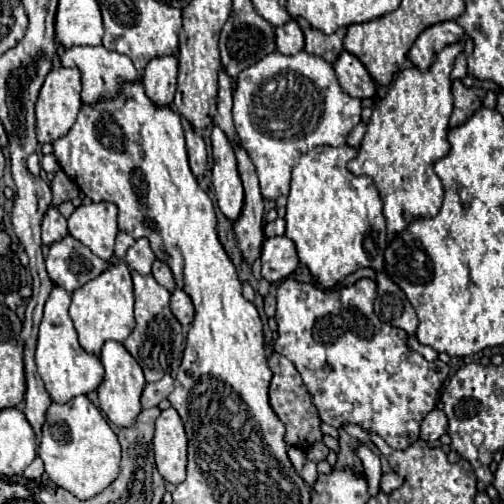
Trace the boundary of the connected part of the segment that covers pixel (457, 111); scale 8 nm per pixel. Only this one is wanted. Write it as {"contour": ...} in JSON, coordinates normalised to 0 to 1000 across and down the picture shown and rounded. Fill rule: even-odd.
{"contour":[[[901,159],[897,163],[901,222],[893,230],[889,254],[905,254],[909,246],[921,246],[944,218],[952,218],[960,187],[964,187],[964,179],[956,179],[956,175],[925,175],[913,159]]]}

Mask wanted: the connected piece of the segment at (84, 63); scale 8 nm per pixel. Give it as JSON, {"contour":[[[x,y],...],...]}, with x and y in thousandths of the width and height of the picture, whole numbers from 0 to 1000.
{"contour":[[[206,91],[131,95],[119,111],[119,127],[159,139],[159,147],[163,147],[163,202],[171,202],[171,206],[187,206],[202,190],[226,190],[238,179],[242,163],[270,163],[282,155],[254,111],[234,107],[234,103],[218,103]]]}

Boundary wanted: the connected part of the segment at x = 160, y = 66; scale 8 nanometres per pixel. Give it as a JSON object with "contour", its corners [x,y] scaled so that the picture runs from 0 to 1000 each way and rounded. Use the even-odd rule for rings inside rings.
{"contour":[[[353,107],[345,111],[306,111],[286,135],[286,175],[306,206],[341,206],[349,183],[353,147]]]}

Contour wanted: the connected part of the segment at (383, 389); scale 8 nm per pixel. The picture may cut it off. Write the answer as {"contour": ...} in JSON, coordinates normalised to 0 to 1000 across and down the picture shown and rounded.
{"contour":[[[567,552],[548,575],[548,643],[552,675],[544,694],[567,706],[595,738],[639,837],[679,849],[683,841],[710,841],[722,853],[746,857],[782,893],[806,893],[833,869],[833,841],[841,825],[865,806],[873,770],[889,746],[889,722],[877,714],[849,718],[837,702],[810,690],[810,663],[786,647],[754,639],[742,619],[746,560],[718,552],[702,567],[667,575],[635,575],[611,560]]]}

